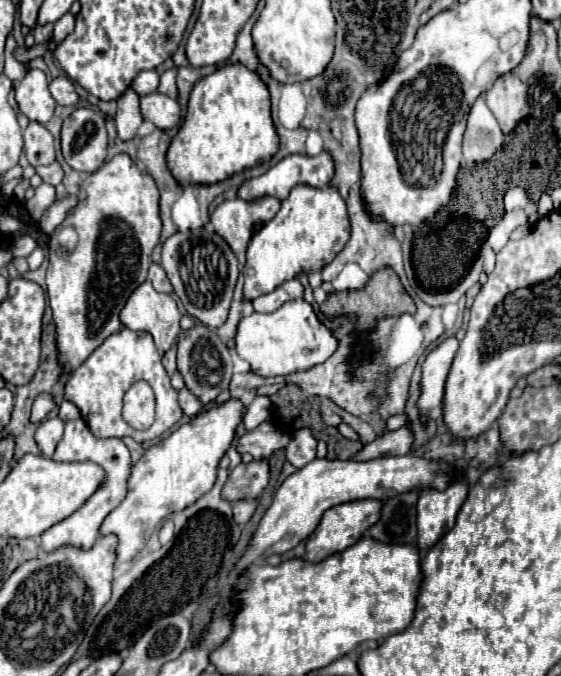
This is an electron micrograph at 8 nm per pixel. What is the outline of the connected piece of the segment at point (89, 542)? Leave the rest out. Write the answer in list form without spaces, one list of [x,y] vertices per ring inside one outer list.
[[[86,428],[82,430],[74,430],[74,432],[64,432],[64,438],[60,440],[54,456],[54,460],[58,462],[82,462],[82,460],[90,460],[96,462],[98,466],[102,466],[106,470],[106,478],[104,484],[100,486],[100,490],[88,498],[88,502],[78,508],[72,516],[68,516],[66,520],[54,524],[52,528],[48,528],[42,536],[40,536],[40,548],[44,552],[54,552],[60,546],[76,546],[82,550],[90,550],[94,546],[94,542],[98,540],[98,530],[102,520],[122,502],[122,498],[126,496],[126,482],[130,478],[130,468],[132,468],[132,460],[130,460],[130,452],[126,448],[126,444],[120,438],[106,438],[100,440],[94,434],[90,434]]]

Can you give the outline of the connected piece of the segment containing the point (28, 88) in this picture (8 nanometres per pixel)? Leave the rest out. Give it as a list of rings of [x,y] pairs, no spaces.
[[[30,68],[16,88],[16,102],[30,120],[46,124],[56,108],[56,100],[48,90],[48,80],[42,70]]]

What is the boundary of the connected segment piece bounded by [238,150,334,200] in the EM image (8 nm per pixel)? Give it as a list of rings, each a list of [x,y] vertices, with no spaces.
[[[322,150],[316,156],[290,154],[290,156],[282,158],[278,164],[274,164],[262,176],[250,178],[250,180],[242,182],[240,188],[238,188],[238,198],[242,198],[242,200],[254,200],[254,198],[260,198],[260,196],[276,196],[278,200],[286,200],[288,194],[290,194],[290,190],[294,186],[306,184],[306,186],[312,186],[312,188],[326,188],[330,184],[332,176],[334,176],[334,160],[332,160],[332,156],[326,150]]]

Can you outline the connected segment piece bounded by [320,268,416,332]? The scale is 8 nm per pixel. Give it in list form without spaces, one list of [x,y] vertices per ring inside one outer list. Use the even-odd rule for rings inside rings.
[[[382,268],[382,270],[374,272],[370,276],[370,280],[366,282],[366,286],[362,286],[360,290],[352,290],[352,292],[332,292],[332,294],[328,294],[328,298],[324,300],[324,304],[320,306],[320,310],[326,316],[338,316],[342,312],[356,312],[358,328],[362,332],[368,332],[368,330],[374,328],[376,320],[380,320],[384,316],[404,314],[404,312],[414,314],[416,312],[416,306],[414,306],[414,300],[404,290],[398,274],[392,268]]]

